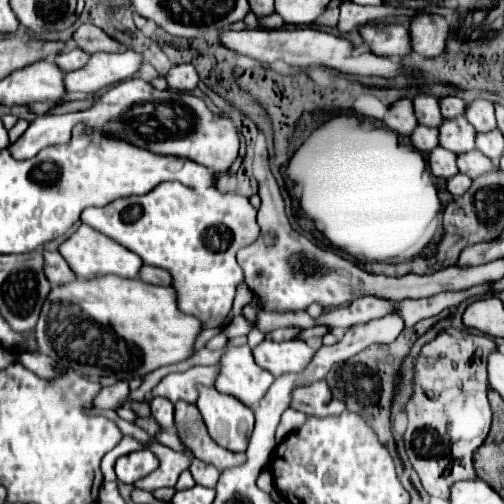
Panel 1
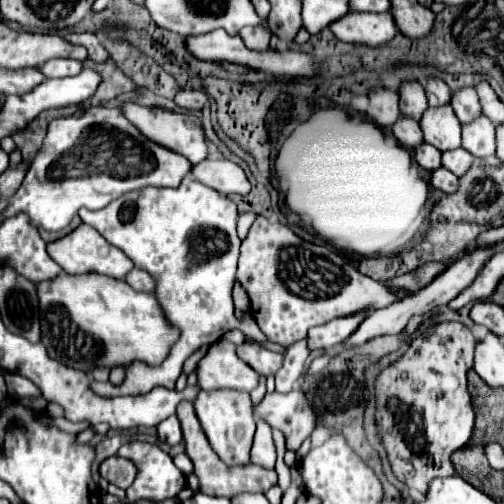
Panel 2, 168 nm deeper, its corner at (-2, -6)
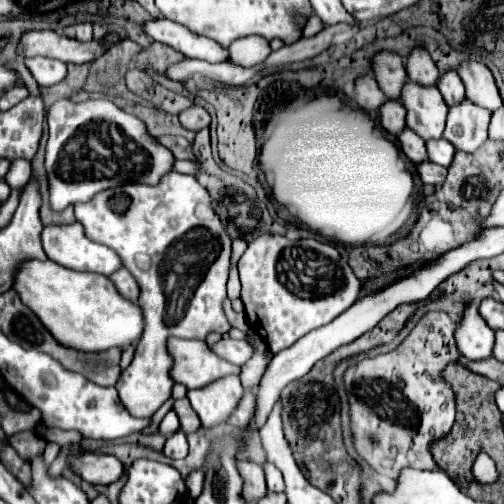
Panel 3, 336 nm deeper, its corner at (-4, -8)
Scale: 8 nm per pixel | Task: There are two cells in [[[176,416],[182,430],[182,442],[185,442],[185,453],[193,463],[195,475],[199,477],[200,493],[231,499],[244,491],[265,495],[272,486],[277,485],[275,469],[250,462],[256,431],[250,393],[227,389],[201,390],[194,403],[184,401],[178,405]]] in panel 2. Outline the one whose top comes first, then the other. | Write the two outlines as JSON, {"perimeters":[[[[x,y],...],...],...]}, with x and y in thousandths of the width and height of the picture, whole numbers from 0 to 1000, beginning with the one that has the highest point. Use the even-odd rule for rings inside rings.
{"perimeters":[[[[435,772],[395,776],[385,813],[413,875],[431,905],[452,925],[484,923],[496,917],[496,893],[508,855],[504,804],[496,780],[472,774]]],[[[361,798],[349,812],[349,825],[355,829],[361,853],[361,877],[367,877],[367,899],[383,919],[387,942],[395,946],[397,978],[458,990],[460,984],[484,974],[508,974],[526,982],[540,964],[550,962],[552,948],[546,931],[512,925],[502,917],[470,925],[452,925],[448,917],[442,917],[421,891],[403,847],[395,839],[385,800]]]]}

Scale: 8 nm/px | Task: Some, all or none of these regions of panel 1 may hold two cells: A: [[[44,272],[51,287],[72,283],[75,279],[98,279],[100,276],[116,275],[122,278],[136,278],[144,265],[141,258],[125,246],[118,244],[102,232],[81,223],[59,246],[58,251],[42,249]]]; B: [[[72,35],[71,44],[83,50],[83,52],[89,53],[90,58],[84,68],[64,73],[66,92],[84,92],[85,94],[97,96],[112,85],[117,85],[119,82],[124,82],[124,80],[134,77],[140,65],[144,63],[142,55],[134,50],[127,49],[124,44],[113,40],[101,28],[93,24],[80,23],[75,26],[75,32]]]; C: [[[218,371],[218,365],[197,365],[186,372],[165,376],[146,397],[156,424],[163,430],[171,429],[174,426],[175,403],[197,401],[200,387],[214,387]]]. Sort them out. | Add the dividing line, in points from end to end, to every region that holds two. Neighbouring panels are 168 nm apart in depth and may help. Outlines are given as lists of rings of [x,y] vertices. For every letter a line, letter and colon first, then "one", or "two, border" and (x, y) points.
A: two, border (58, 251), (68, 265), (76, 278)
B: two, border (127, 49), (122, 52), (101, 51), (90, 55)
C: two, border (149, 401), (153, 397), (159, 396), (168, 399), (173, 405)

